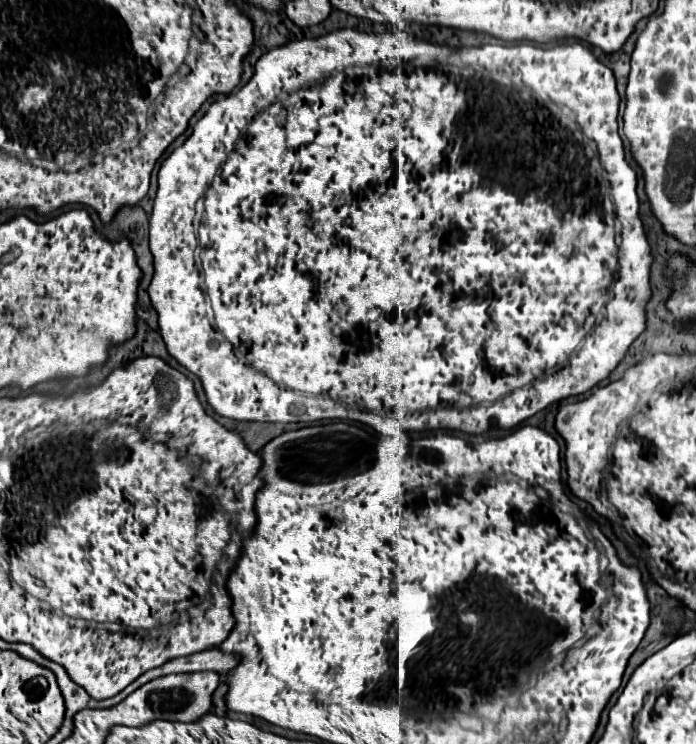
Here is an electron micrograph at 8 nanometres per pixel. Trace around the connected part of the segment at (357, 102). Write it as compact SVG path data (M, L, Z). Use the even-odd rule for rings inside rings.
M340 29L340 31L334 31L334 33L328 33L328 35L324 35L324 37L318 37L318 39L302 39L302 41L292 41L292 43L288 43L288 45L282 45L282 47L276 47L276 49L272 49L272 51L268 51L268 53L264 53L264 55L262 55L262 57L260 57L260 59L258 59L258 63L256 63L256 65L254 65L254 75L252 75L252 79L250 79L250 81L248 81L248 83L246 83L246 85L244 85L244 87L242 87L242 89L238 89L238 91L236 91L236 93L228 93L228 95L218 95L218 97L216 97L216 101L212 101L212 105L210 105L210 109L208 109L208 111L206 111L206 113L204 113L204 117L202 117L202 119L200 119L200 121L198 121L198 123L196 123L196 125L194 125L194 131L192 131L192 135L190 135L190 137L188 137L188 139L186 139L186 141L184 141L184 145L182 145L182 147L178 147L178 149L174 149L174 151L172 151L172 153L170 153L170 155L168 155L168 157L166 157L166 159L164 159L164 161L162 161L162 165L160 165L160 171L158 171L158 193L156 193L156 199L154 199L154 209L152 209L152 215L150 215L150 251L152 251L152 255L154 255L154 269L156 269L156 271L154 271L154 279L152 279L152 283L150 283L150 289L148 289L148 293L150 293L150 299L152 299L152 305L154 305L154 309L156 309L156 311L158 311L158 325L160 325L160 335L162 335L162 339L164 339L164 343L166 343L166 347L168 347L168 353L170 353L170 355L172 355L172 357L174 357L174 359L176 359L176 361L178 361L178 363L180 363L180 365L182 365L182 367L186 367L186 369L188 369L188 371L192 371L192 373L194 373L194 375L198 375L198 377L200 377L200 381L202 381L202 387L204 387L204 393L206 393L206 399L208 399L208 405L210 405L210 407L212 407L212 409L214 409L214 413L218 413L218 415L222 415L222 417L230 417L230 419L236 419L236 421L276 421L276 423L300 423L300 421L304 421L304 423L310 423L310 421L320 421L320 419L352 419L352 421L360 421L360 423L366 423L366 425L370 425L370 427L374 427L374 425L372 425L372 417L374 417L374 415L376 415L376 413L378 413L378 415L380 415L380 413L384 413L384 415L387 415L387 416L389 416L389 417L387 417L387 418L388 418L388 419L390 419L390 420L388 420L388 419L387 419L387 420L383 420L383 422L384 422L384 423L378 423L378 424L377 424L377 427L376 427L376 428L374 428L374 431L376 431L376 432L378 432L378 433L380 433L380 435L386 435L386 437L401 437L401 435L400 435L400 431L402 431L402 430L403 430L403 431L404 431L404 432L406 432L406 433L412 433L412 432L422 432L422 431L424 431L424 429L460 429L460 431L466 431L466 433L482 433L482 431L486 431L486 429L490 429L490 423L496 423L496 425L498 425L498 427L502 427L502 429L512 429L512 427L516 427L516 425L520 425L520 423L522 423L522 421L526 421L526 419L528 419L528 417L532 417L532 415L534 415L534 413L538 413L538 411L542 411L542 409L546 409L546 407L548 407L548 405L552 405L552 403L556 403L556 401L560 401L560 399L566 399L566 397L570 397L570 395L582 395L582 393L586 393L586 391L588 391L588 389L592 389L592 387L594 387L594 385L596 385L596 383L598 383L598 381L602 381L602 379L606 379L606 377L608 377L608 375L610 375L610 373L612 373L612 369L614 369L614 367L616 367L616 365L618 365L618 363L620 363L620 359L622 359L622 357L624 357L624 355L626 355L626 351L628 351L628 347L630 347L630 345L632 345L632 341L634 341L634 339L636 339L636 337L638 337L638 335L640 335L640 333L642 333L642 331L644 331L644 327L646 327L646 315L644 315L644 305L646 305L646 301L648 301L648 299L650 299L650 281L648 281L648 277L650 277L650 263L652 263L652 257L650 257L650 246L649 246L649 243L648 243L648 240L647 240L647 237L646 237L646 233L645 233L645 230L644 230L644 227L642 227L642 221L641 221L641 219L640 219L640 216L639 216L639 215L640 215L640 213L639 213L639 207L640 207L640 201L639 201L639 198L638 198L638 195L636 195L636 171L634 171L634 169L632 169L632 167L630 167L630 163L628 163L628 161L626 161L626 155L624 155L624 143L622 143L622 139L620 139L620 135L618 135L618 103L620 103L620 97L618 97L618 91L616 91L616 79L614 79L614 73L612 73L612 71L610 71L610 69L608 69L608 67L606 67L606 65L604 65L604 63L600 63L600 61L598 61L598 59L596 59L596 57L594 57L594 53L592 53L592 51L590 51L590 49L588 49L588 47L586 47L586 45L584 45L584 43L580 43L580 41L574 41L574 43L556 43L556 45L550 45L550 47L540 47L540 45L532 45L532 43L522 43L522 45L510 45L510 47L504 47L504 45L482 45L482 47L464 47L464 49L460 49L460 51L454 51L454 49L448 49L448 47L438 47L438 45L430 45L430 43L424 43L424 41L416 41L416 39L410 39L410 37L398 37L398 35L394 35L394 33L382 33L382 35L368 35L368 33L360 33L360 31L354 31L354 29ZM528 87L530 87L530 89L532 89L532 91L536 91L536 93L542 93L542 95L548 95L548 97L550 97L550 99L552 99L552 101L554 101L554 103L556 103L556 105L562 105L562 107L568 107L568 109L570 109L570 111L572 111L572 113L574 113L574 115L576 115L576 121L578 121L578 125L580 125L580 127L582 127L582 131L584 131L584 135L586 135L586 137L590 137L590 139L592 139L592 141L594 141L594 143L596 143L596 145L594 145L594 143L592 143L592 141L590 141L590 139L588 139L588 143L586 143L586 141L582 141L582 137L580 137L580 133L578 133L578 131L574 131L574 121L572 121L572 119L570 119L570 117L568 117L568 115L566 115L566 113L564 113L564 111L562 111L562 109L560 109L560 113L556 113L556 109L542 109L542 107L546 107L546 105L550 105L550 103L552 103L552 101L546 101L546 99L548 99L548 97L544 97L544 99L530 99L530 89L528 89ZM602 169L606 169L606 173L608 173L608 179L606 179L606 183L608 183L608 187L610 187L610 191L608 191L608 187L606 187L606 185L604 185L604 181L602 181ZM202 193L206 193L206 201L204 201L204 205L206 205L206 213L204 213L204 217L202 217L202 223L200 223L200 229L198 229L198 239L200 239L200 259L202 259L202 267L204 267L204 275L206 275L206 291L208 291L208 295L210 295L210 299L209 299L209 297L208 297L208 296L207 296L207 295L206 295L206 293L204 293L204 289L202 289L202 285L200 285L200 273L198 273L198 267L196 267L196 261L194 261L194 249L196 249L196 246L197 246L197 243L198 243L198 239L196 239L196 237L194 237L194 236L196 236L196 232L195 232L195 230L194 230L194 227L193 227L193 221L194 221L194 215L195 215L195 207L196 207L196 203L197 203L197 201L198 201L198 199L202 199ZM614 209L616 209L616 213L618 213L618 221L620 221L620 227L616 227L616 228L615 228L615 231L616 231L616 237L615 237L615 242L616 242L616 243L614 243L614 217L616 217L616 215L614 215ZM214 313L216 313L216 321L218 321L218 327L220 327L220 329L222 329L222 333L224 333L224 335L226 335L226 337L222 337L222 333L218 333L218 329L215 329L215 328L214 328L214 327L212 327L212 325L214 325ZM574 355L578 355L578 359L576 359L576 361L572 361L572 357L574 357Z

